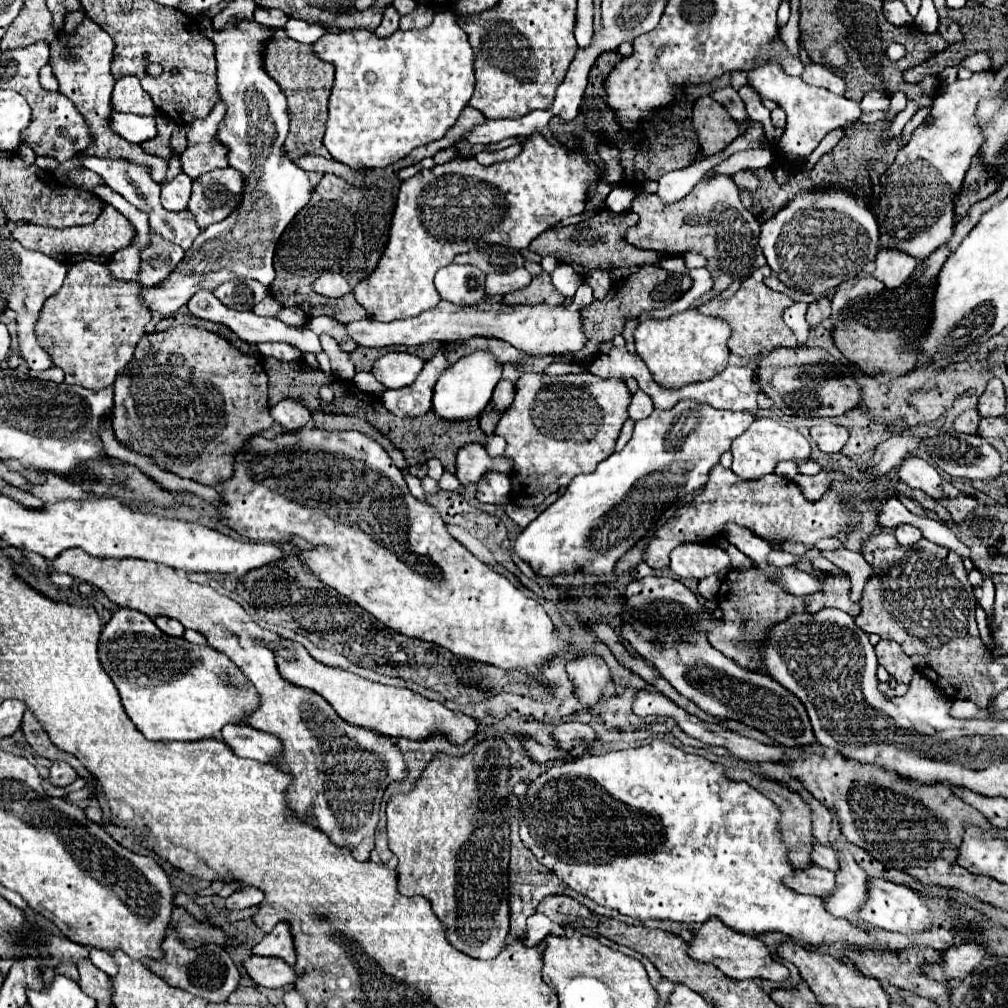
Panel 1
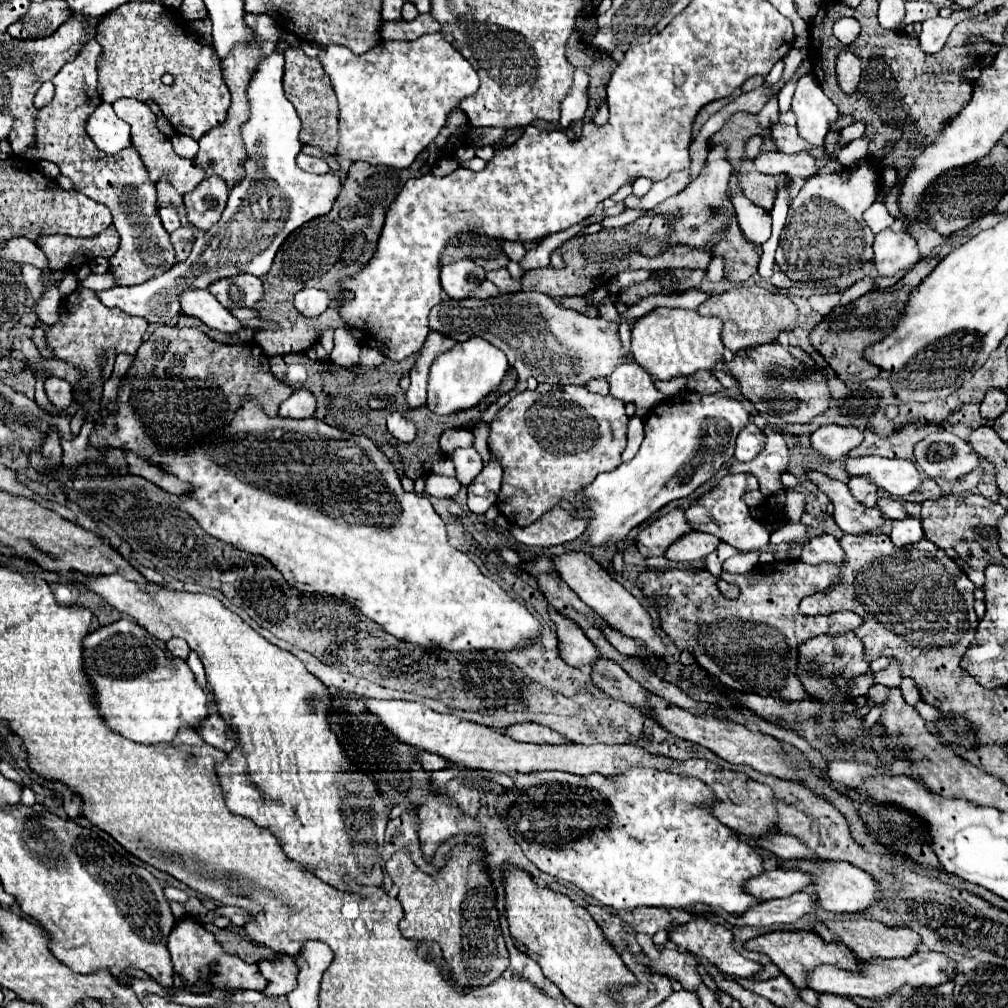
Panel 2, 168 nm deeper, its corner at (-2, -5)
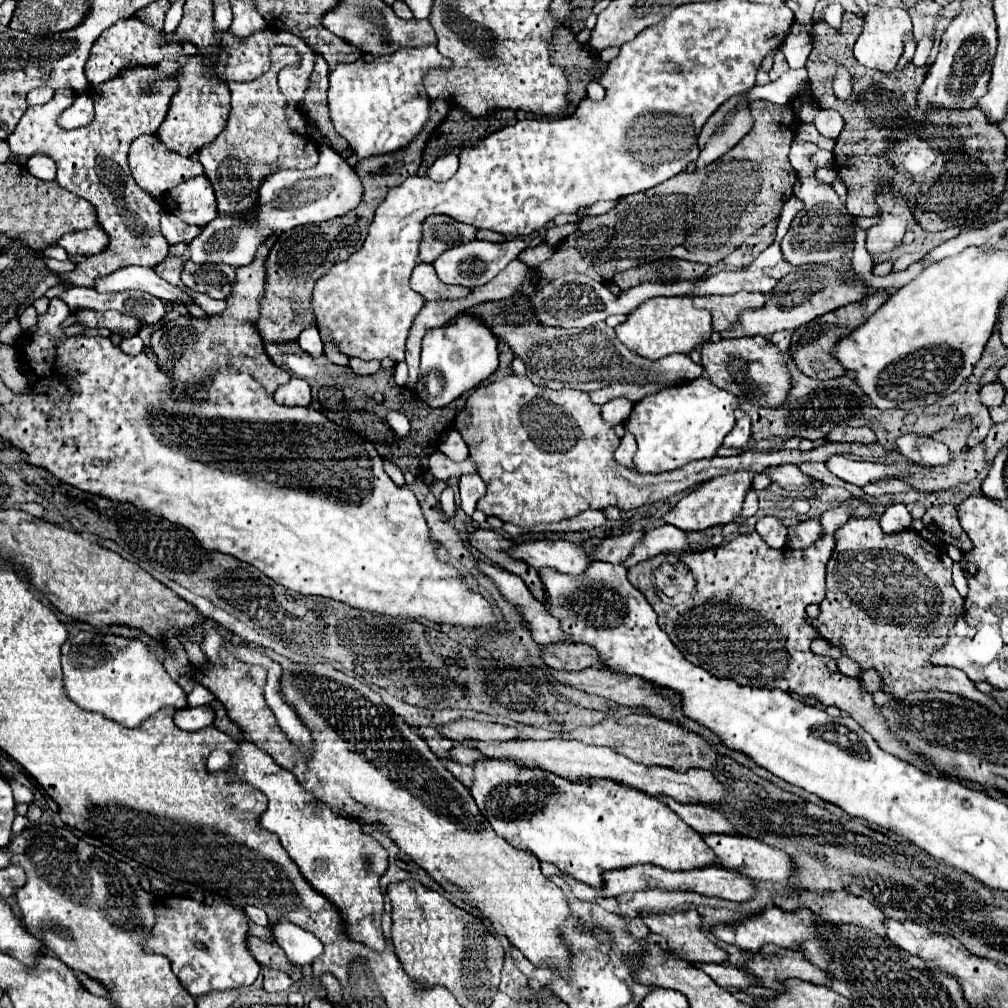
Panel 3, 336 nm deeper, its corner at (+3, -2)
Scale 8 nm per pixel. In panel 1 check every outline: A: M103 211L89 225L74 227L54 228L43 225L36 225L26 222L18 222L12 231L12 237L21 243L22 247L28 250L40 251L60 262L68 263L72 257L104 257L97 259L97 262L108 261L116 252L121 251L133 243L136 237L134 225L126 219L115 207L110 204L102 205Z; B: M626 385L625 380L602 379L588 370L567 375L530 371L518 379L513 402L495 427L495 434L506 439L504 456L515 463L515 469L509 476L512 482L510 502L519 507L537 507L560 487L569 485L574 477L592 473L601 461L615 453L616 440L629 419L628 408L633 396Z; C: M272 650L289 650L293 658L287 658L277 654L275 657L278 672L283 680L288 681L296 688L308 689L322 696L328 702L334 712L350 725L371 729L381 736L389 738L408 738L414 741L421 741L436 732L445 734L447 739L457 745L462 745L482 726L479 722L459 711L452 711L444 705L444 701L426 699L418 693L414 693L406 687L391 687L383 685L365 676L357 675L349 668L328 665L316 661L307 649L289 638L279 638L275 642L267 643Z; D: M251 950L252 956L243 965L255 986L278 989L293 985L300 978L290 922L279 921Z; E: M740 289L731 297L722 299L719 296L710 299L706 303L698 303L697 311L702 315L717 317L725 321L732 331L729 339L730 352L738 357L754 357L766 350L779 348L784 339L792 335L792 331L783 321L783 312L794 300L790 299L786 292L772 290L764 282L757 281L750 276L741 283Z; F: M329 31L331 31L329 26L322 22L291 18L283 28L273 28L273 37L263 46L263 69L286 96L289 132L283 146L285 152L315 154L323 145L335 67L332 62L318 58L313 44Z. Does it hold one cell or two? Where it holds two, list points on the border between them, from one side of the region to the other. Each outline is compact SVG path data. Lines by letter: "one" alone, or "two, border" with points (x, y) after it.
A: one
B: one
C: one
D: two, border (252, 955), (279, 956), (295, 966)
E: one
F: two, border (283, 27), (291, 38), (299, 42), (312, 44)

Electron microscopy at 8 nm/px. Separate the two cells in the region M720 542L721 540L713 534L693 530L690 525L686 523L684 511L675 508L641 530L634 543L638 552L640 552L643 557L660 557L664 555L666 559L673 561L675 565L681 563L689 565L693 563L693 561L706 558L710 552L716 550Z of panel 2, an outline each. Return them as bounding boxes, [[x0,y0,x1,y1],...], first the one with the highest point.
[[634,508,691,557],[665,531,721,565]]

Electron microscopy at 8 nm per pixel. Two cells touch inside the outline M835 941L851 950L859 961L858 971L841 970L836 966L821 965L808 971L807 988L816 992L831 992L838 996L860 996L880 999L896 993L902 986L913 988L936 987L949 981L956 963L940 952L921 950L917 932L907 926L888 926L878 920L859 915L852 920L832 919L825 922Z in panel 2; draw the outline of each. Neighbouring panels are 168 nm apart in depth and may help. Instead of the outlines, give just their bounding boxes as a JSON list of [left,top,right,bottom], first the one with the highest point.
[[825,915,921,961],[807,950,956,999]]

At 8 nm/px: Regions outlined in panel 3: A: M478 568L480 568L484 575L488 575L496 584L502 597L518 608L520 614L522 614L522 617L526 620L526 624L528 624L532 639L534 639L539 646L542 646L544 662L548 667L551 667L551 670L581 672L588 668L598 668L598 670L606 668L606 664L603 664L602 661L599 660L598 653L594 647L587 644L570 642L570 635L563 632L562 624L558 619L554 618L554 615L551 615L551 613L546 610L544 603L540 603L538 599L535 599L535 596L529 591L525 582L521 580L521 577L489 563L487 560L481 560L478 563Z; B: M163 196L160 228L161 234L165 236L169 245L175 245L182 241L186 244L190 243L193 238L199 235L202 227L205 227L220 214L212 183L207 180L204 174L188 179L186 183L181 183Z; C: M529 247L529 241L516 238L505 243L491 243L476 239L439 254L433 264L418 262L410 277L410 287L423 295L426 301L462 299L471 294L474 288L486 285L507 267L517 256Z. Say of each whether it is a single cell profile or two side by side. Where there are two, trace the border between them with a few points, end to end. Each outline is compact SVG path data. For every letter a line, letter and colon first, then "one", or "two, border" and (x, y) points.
A: two, border (569, 642), (553, 642), (542, 646)
B: two, border (163, 211), (171, 212), (188, 224), (196, 225), (200, 228)
C: two, border (432, 264), (435, 273), (443, 283), (459, 284), (473, 288)

